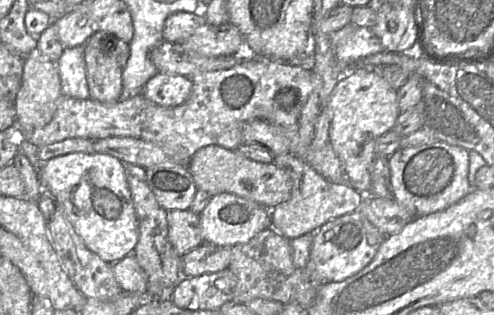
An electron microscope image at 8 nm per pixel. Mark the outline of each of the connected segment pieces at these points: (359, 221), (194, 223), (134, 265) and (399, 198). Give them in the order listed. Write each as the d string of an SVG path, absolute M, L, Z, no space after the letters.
M361 212L335 218L314 232L308 263L309 277L319 284L343 281L364 269L374 258L384 236Z
M171 210L167 213L168 239L179 256L200 246L204 240L201 235L200 216L188 210Z
M134 252L112 264L114 277L124 292L135 294L148 291L147 276Z
M442 141L398 149L388 157L393 199L413 218L424 217L459 202L471 192L469 152Z

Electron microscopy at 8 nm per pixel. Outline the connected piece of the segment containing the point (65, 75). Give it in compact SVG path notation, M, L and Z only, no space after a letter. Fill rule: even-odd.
M85 45L64 48L56 66L63 96L77 99L90 98L86 74Z

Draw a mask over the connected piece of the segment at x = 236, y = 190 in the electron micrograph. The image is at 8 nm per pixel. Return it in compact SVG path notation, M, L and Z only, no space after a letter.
M208 145L197 150L187 166L198 190L211 196L220 193L232 193L239 197L257 202L272 209L290 199L292 181L289 175L274 163L260 163L250 160L236 150L218 145Z

